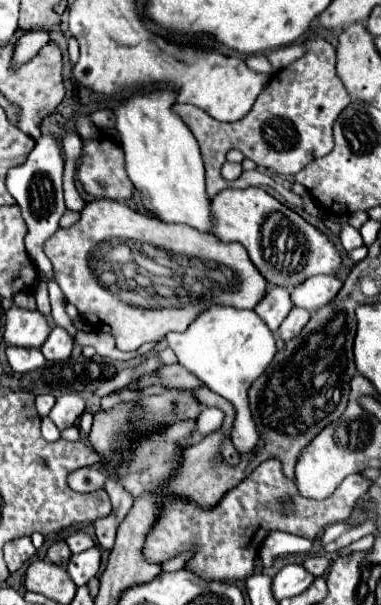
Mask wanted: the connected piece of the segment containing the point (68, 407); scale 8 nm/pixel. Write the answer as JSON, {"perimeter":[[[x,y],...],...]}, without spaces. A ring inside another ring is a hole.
{"perimeter":[[[64,394],[56,400],[52,412],[50,412],[50,420],[56,424],[58,430],[64,430],[72,424],[76,424],[76,420],[82,416],[84,412],[84,400],[76,394]]]}

